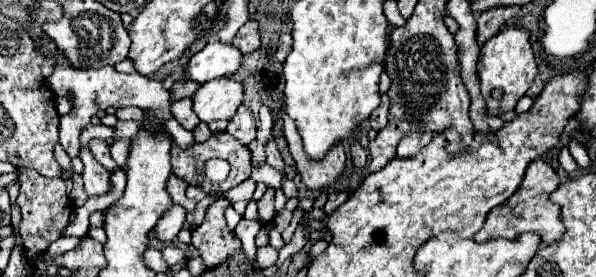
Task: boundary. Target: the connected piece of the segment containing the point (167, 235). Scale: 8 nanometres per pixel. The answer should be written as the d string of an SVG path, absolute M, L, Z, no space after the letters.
M172 205L162 217L160 221L156 223L156 227L152 229L154 233L154 239L168 245L176 239L178 231L182 229L182 223L184 223L184 215L186 215L186 209L180 207L180 205Z

